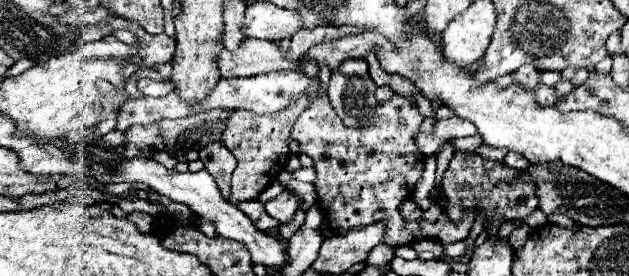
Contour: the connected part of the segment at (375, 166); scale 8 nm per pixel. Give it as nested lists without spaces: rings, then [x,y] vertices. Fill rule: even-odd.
[[[318,81],[318,97],[310,99],[310,107],[296,121],[292,137],[300,143],[300,151],[314,159],[318,207],[324,213],[334,233],[348,233],[358,225],[372,225],[382,221],[386,235],[384,243],[390,247],[410,245],[420,239],[434,239],[440,243],[458,243],[470,235],[476,213],[466,213],[460,223],[450,221],[444,213],[436,221],[418,219],[408,223],[400,215],[400,205],[410,197],[424,171],[424,157],[416,145],[416,135],[422,115],[414,99],[392,95],[388,101],[378,103],[374,123],[366,129],[344,127],[338,113],[332,109],[326,87]]]

